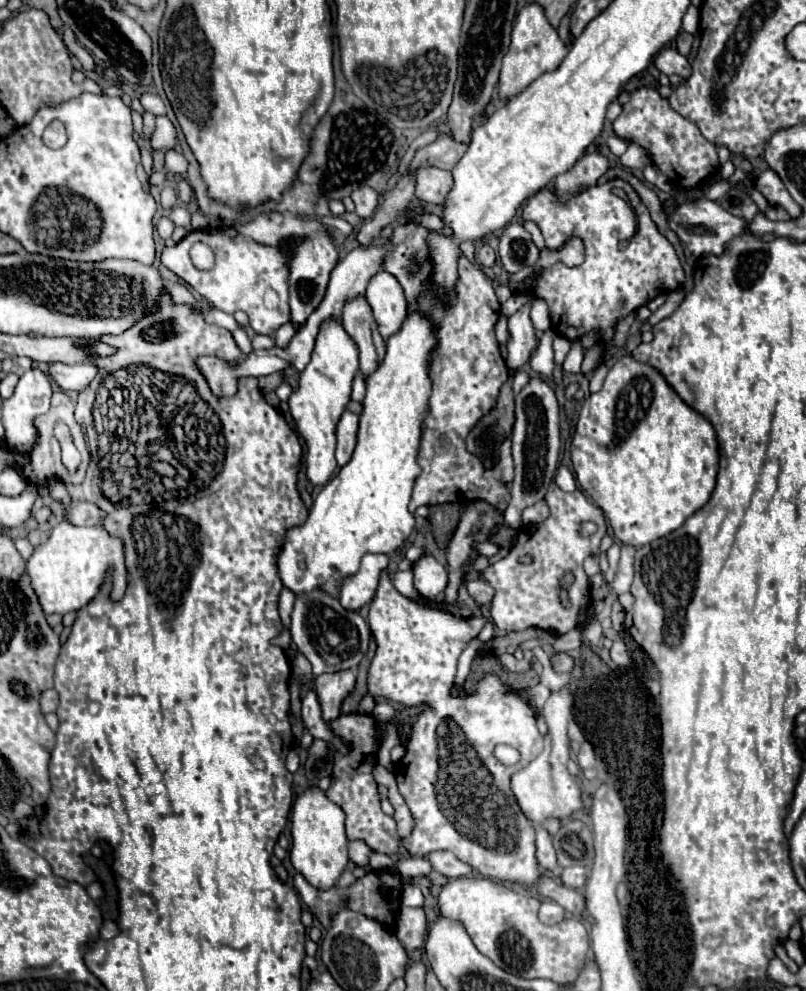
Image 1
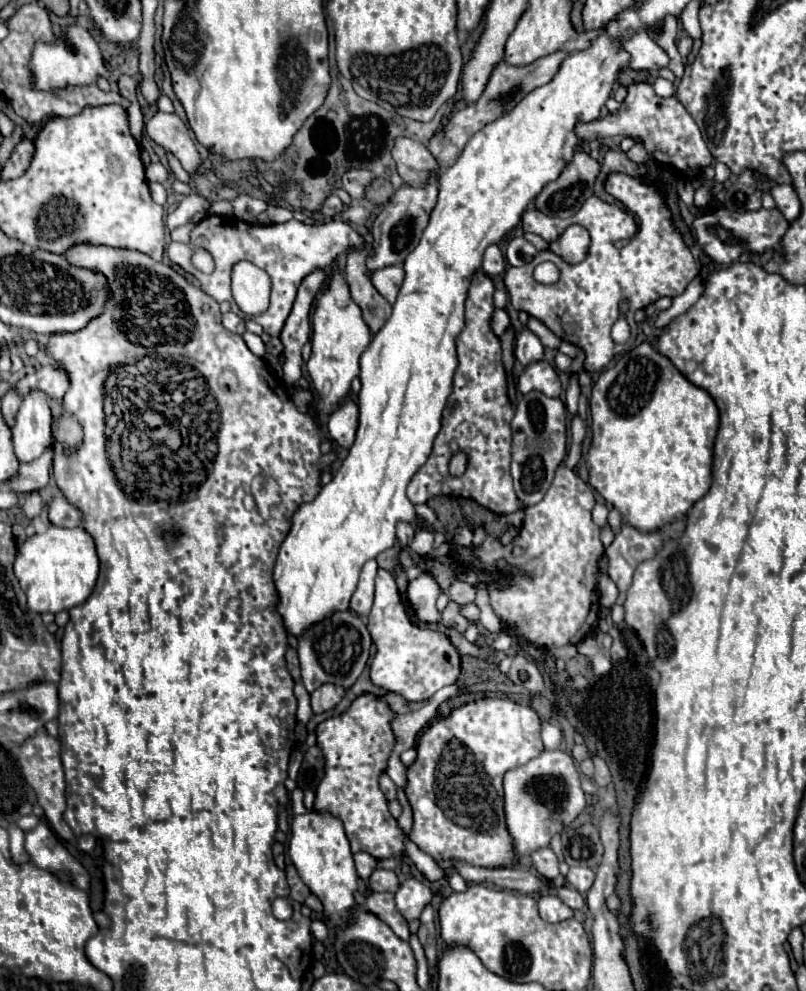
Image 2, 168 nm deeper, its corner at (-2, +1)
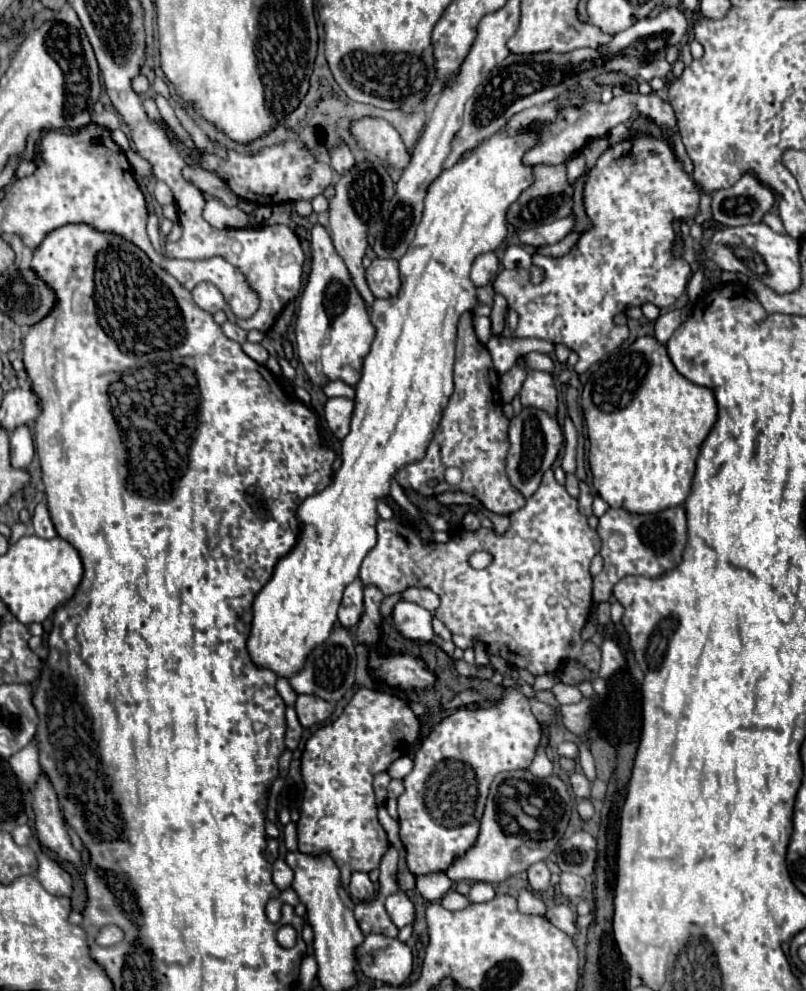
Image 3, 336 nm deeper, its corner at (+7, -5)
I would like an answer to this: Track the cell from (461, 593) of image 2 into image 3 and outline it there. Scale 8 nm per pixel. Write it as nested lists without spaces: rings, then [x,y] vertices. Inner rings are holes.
[[[410,587],[402,593],[402,599],[408,599],[408,601],[414,601],[418,605],[422,605],[424,609],[428,611],[436,611],[440,607],[440,597],[430,591],[430,589],[424,589],[424,587]]]

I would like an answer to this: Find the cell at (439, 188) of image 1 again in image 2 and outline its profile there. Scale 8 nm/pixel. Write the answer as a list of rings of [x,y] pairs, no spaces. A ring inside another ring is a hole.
[[[409,137],[395,139],[395,147],[391,149],[391,155],[397,163],[397,171],[401,179],[409,185],[421,187],[425,185],[429,171],[439,171],[435,157],[429,153],[429,149],[423,143],[413,141]]]

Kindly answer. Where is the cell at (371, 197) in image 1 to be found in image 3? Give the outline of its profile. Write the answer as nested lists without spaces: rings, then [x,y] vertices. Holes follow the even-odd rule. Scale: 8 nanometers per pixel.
[[[346,145],[334,147],[330,151],[330,159],[332,159],[332,169],[338,173],[338,177],[342,177],[344,173],[348,173],[354,167],[354,155],[350,149],[346,149]]]

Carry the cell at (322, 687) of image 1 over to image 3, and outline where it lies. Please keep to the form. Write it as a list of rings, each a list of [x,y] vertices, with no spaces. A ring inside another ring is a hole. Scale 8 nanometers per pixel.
[[[298,695],[298,701],[296,701],[294,707],[296,707],[296,713],[298,713],[298,719],[300,719],[302,727],[322,723],[334,711],[332,703],[322,701],[320,697],[314,697],[314,695]]]

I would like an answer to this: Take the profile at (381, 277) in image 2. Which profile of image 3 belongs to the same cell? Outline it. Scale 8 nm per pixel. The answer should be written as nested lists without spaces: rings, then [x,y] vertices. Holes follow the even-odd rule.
[[[374,259],[366,269],[366,281],[376,299],[390,299],[400,289],[398,277],[398,261],[390,259]]]

